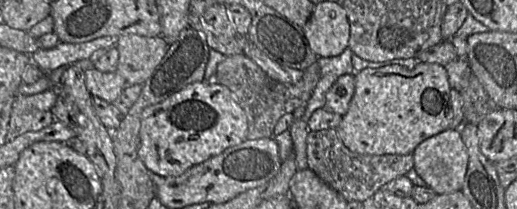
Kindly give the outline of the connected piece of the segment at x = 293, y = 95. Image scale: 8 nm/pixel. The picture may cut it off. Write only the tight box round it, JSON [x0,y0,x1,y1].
[215,54,321,140]

